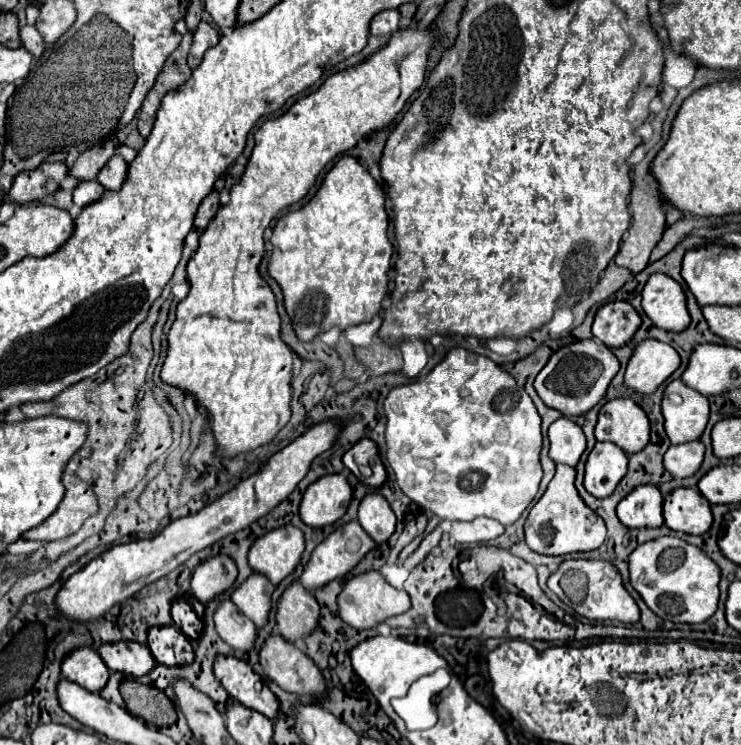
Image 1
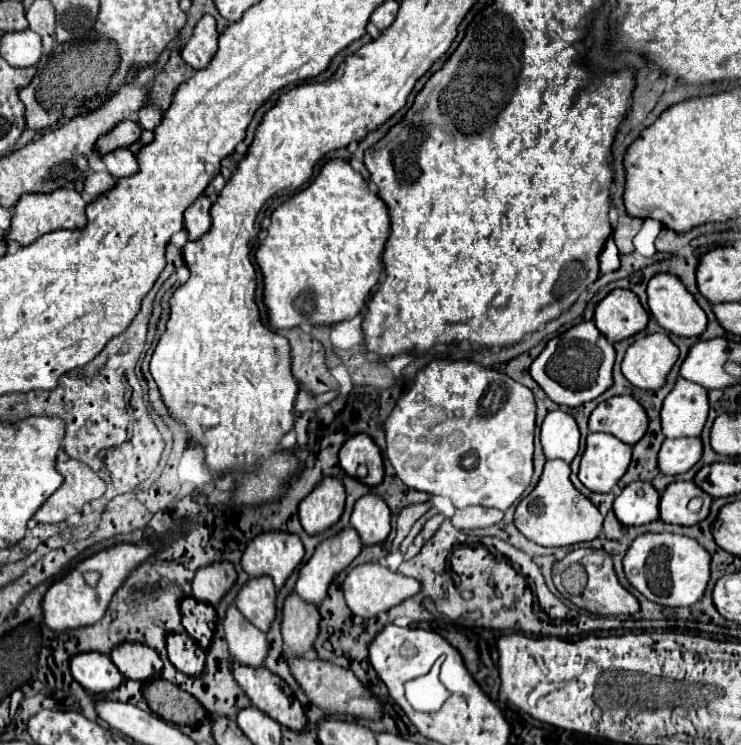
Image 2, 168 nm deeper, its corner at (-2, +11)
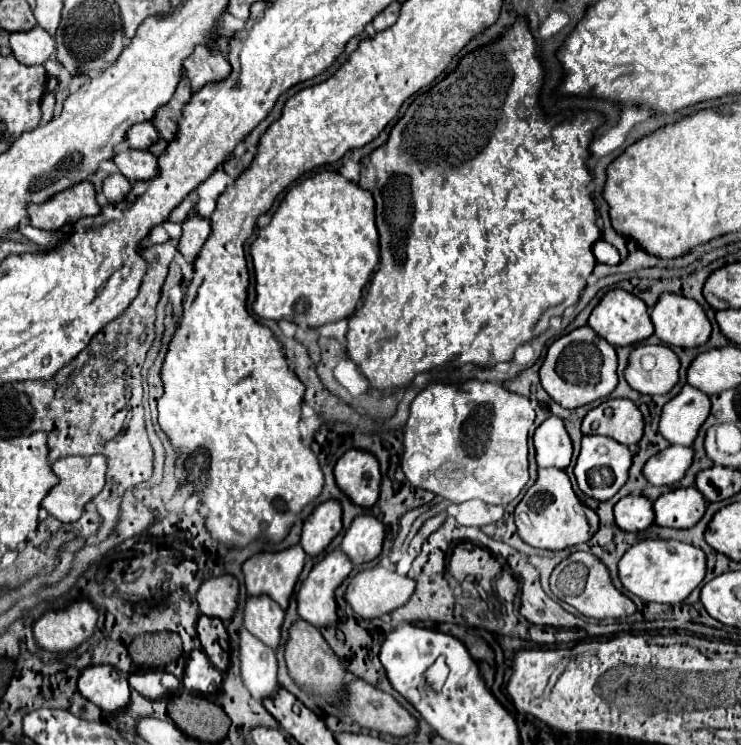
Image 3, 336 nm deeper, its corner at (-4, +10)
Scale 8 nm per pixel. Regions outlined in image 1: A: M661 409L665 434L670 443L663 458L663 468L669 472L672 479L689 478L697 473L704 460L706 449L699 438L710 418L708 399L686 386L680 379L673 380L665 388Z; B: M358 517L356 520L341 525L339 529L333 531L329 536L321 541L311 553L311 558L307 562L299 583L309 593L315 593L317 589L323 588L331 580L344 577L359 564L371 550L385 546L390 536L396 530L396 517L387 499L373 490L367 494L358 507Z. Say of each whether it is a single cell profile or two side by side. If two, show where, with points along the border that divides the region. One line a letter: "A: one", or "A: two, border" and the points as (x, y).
A: two, border (699, 440), (694, 439), (670, 445)
B: two, border (356, 520), (366, 533), (377, 546)

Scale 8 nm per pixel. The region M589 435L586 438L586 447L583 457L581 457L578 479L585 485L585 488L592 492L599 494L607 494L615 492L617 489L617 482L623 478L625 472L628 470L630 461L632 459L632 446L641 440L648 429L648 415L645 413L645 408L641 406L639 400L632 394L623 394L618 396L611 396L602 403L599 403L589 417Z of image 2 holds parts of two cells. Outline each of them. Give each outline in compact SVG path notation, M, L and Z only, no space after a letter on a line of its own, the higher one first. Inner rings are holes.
M632 394L611 396L599 403L589 417L590 432L606 432L617 439L635 445L648 429L648 415Z
M590 432L586 441L587 446L583 457L581 457L578 479L585 485L585 488L592 492L599 494L615 492L617 482L623 478L628 470L632 459L632 446L623 443L615 435L606 432Z

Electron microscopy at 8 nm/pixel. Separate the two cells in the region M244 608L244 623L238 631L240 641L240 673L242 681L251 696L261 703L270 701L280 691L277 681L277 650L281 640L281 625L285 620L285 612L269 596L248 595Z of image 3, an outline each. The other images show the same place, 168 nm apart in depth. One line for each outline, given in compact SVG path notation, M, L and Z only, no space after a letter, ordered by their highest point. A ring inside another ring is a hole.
M248 595L246 599L242 627L276 651L281 640L281 625L285 620L284 610L269 596Z
M240 627L238 635L240 673L246 690L261 703L272 700L281 689L277 681L278 666L275 651L244 627Z

